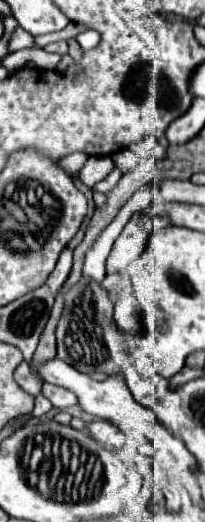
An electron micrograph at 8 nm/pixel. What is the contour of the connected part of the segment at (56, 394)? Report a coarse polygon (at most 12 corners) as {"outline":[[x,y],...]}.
{"outline":[[44,383],[42,395],[58,409],[78,403],[72,391]]}

